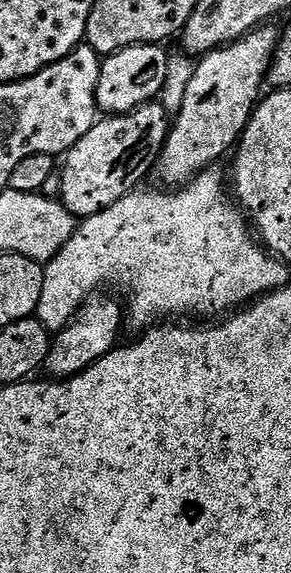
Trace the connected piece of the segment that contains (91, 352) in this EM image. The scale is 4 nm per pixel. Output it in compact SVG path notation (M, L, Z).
M90 295L85 298L85 304L73 315L72 321L62 329L56 330L50 340L47 359L43 369L50 378L68 379L87 371L103 355L107 355L118 344L117 336L121 333L121 317L123 321L123 305L120 300L105 295Z

